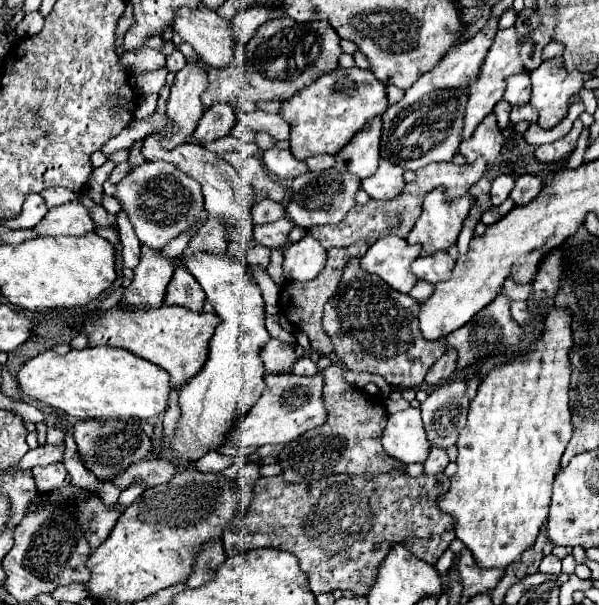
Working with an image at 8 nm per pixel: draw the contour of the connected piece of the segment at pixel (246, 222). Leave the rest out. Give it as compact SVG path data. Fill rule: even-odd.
M152 134L144 140L142 150L144 150L144 156L148 160L170 162L170 164L178 166L182 172L186 172L188 176L192 176L196 182L200 182L204 202L206 202L206 212L210 216L218 216L226 226L226 238L228 238L226 256L240 260L244 264L244 268L250 272L248 252L258 246L254 240L254 234L252 234L254 224L252 224L252 216L250 216L250 208L252 208L252 186L250 186L250 182L244 180L240 174L236 174L236 170L224 158L208 152L204 146L198 146L198 144L186 142L186 144L180 144L168 152L160 146L160 136Z

